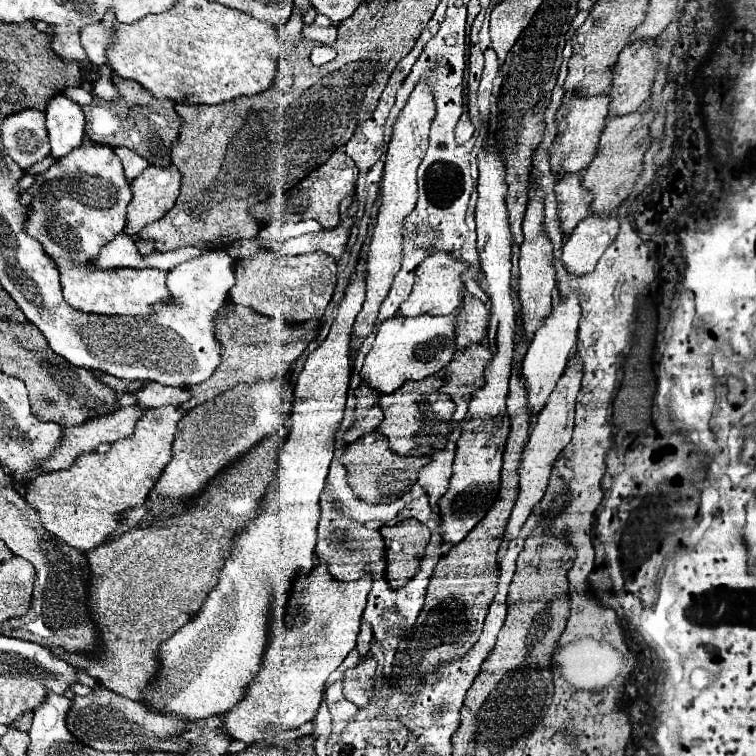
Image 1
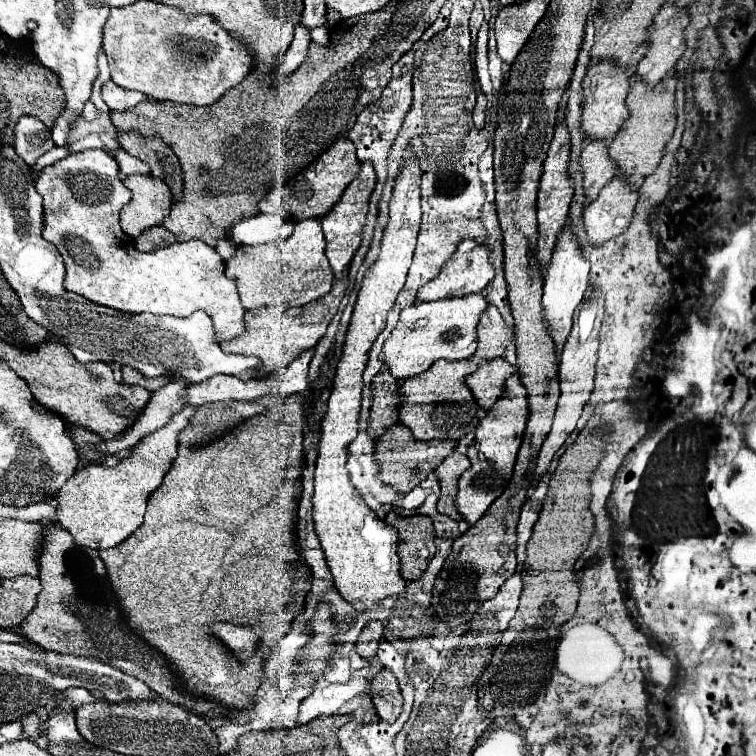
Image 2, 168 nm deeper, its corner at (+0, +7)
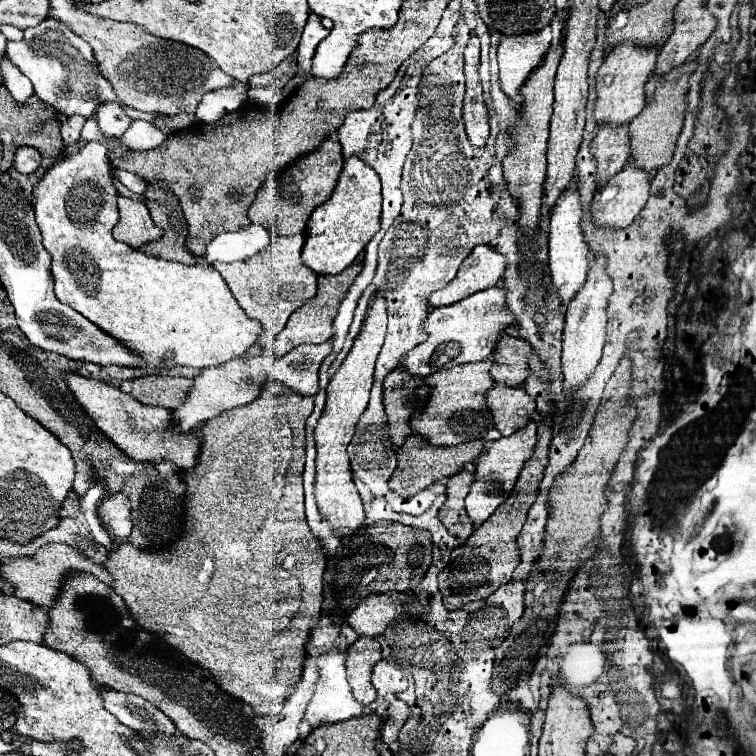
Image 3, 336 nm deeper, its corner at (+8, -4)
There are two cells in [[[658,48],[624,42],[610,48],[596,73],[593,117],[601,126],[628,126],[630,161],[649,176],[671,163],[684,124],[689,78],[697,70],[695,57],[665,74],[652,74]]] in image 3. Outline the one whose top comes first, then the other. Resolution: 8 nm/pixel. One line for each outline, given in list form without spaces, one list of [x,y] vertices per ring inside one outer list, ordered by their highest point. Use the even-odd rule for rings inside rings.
[[[624,42],[610,48],[602,66],[596,73],[596,98],[593,117],[597,128],[601,126],[629,126],[646,105],[646,81],[652,75],[657,60],[658,48],[644,47]]]
[[[692,57],[669,73],[650,75],[645,87],[645,108],[629,122],[630,161],[651,177],[672,161],[677,139],[684,124],[684,114],[687,108],[686,95],[689,90],[688,81],[690,75],[697,70],[697,66],[696,58]]]

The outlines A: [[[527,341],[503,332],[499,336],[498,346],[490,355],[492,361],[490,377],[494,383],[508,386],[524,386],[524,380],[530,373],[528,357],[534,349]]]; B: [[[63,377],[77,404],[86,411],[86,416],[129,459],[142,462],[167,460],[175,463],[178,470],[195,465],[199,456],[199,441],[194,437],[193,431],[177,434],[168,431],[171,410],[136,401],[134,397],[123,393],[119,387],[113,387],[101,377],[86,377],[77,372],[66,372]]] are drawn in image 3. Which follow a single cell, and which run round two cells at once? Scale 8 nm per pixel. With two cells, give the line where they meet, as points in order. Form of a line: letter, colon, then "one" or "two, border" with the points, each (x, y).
A: one
B: one

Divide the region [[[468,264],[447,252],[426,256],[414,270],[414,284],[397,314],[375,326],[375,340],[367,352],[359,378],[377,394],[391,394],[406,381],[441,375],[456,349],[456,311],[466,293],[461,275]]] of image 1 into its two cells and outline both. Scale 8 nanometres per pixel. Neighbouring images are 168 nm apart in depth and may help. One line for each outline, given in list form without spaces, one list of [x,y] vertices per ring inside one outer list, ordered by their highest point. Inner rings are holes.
[[[436,252],[426,256],[414,270],[414,284],[407,299],[400,303],[396,315],[410,318],[423,315],[445,316],[456,314],[461,299],[466,293],[461,275],[468,270],[468,264],[460,261],[455,255],[447,252]]]
[[[456,314],[404,318],[395,315],[375,326],[375,340],[367,352],[359,378],[377,394],[391,394],[406,381],[441,375],[456,349]]]

